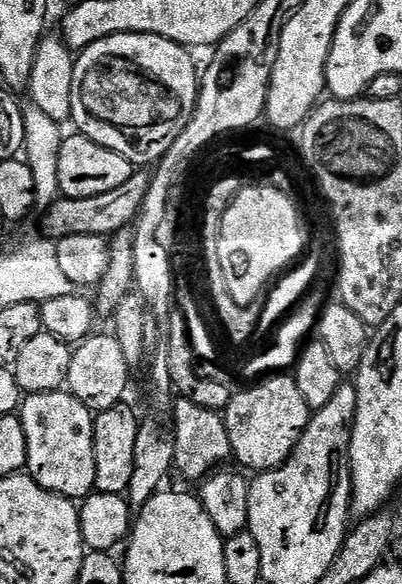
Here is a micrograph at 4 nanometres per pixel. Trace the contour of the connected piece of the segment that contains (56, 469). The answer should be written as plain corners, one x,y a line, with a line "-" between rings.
68,391
31,393
20,406
24,439
28,439
25,472
44,491
52,491
70,501
81,503
95,492
96,451
94,450
94,419
80,399

